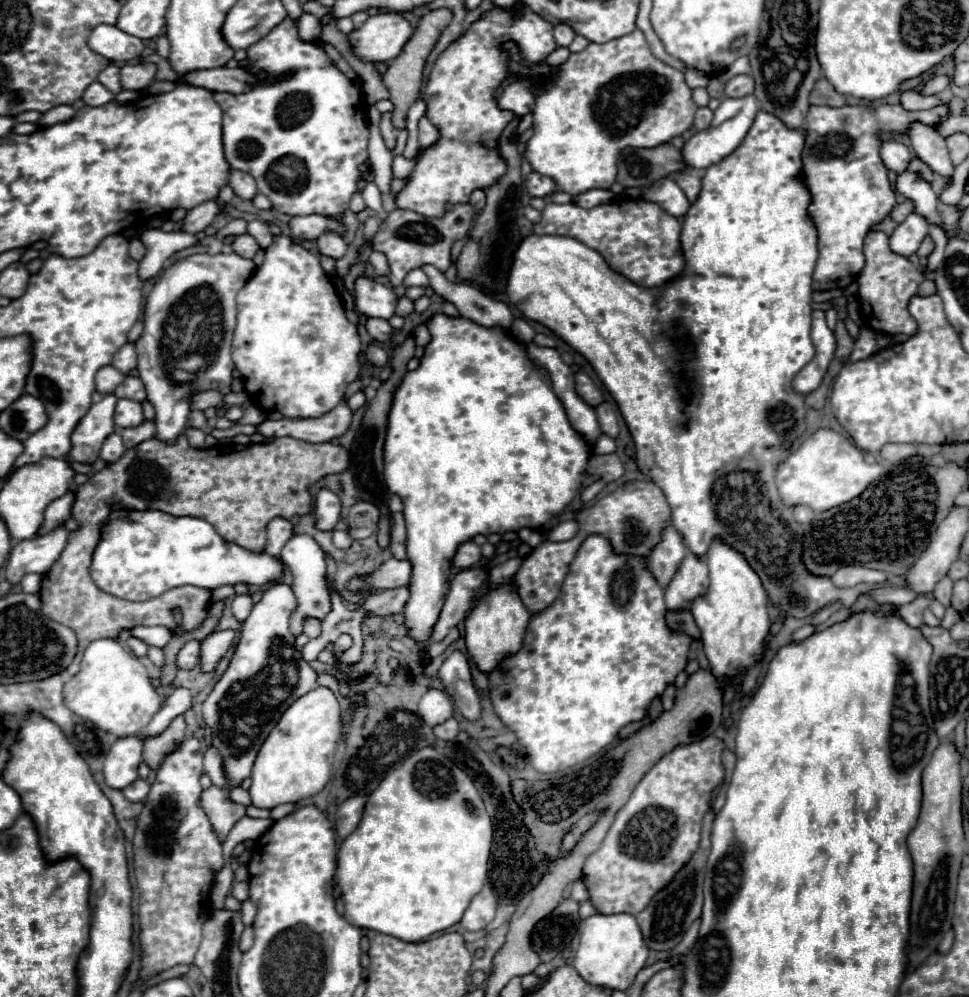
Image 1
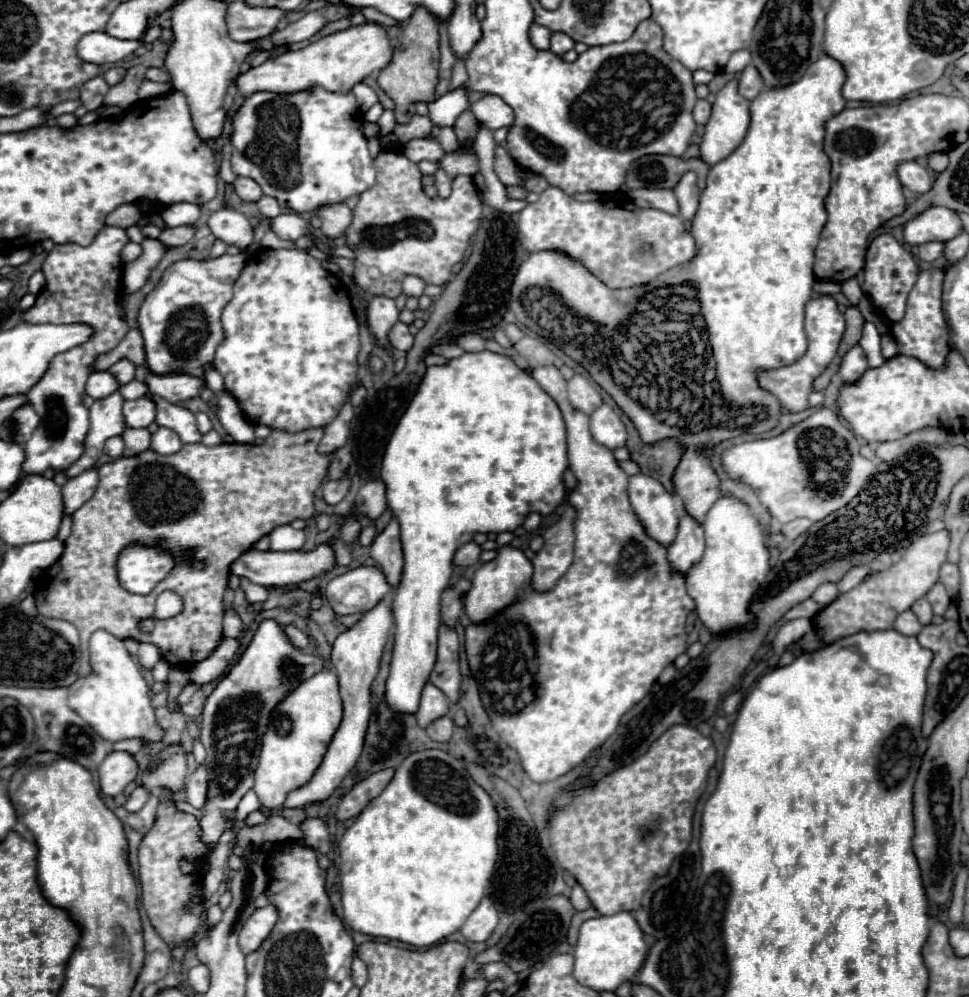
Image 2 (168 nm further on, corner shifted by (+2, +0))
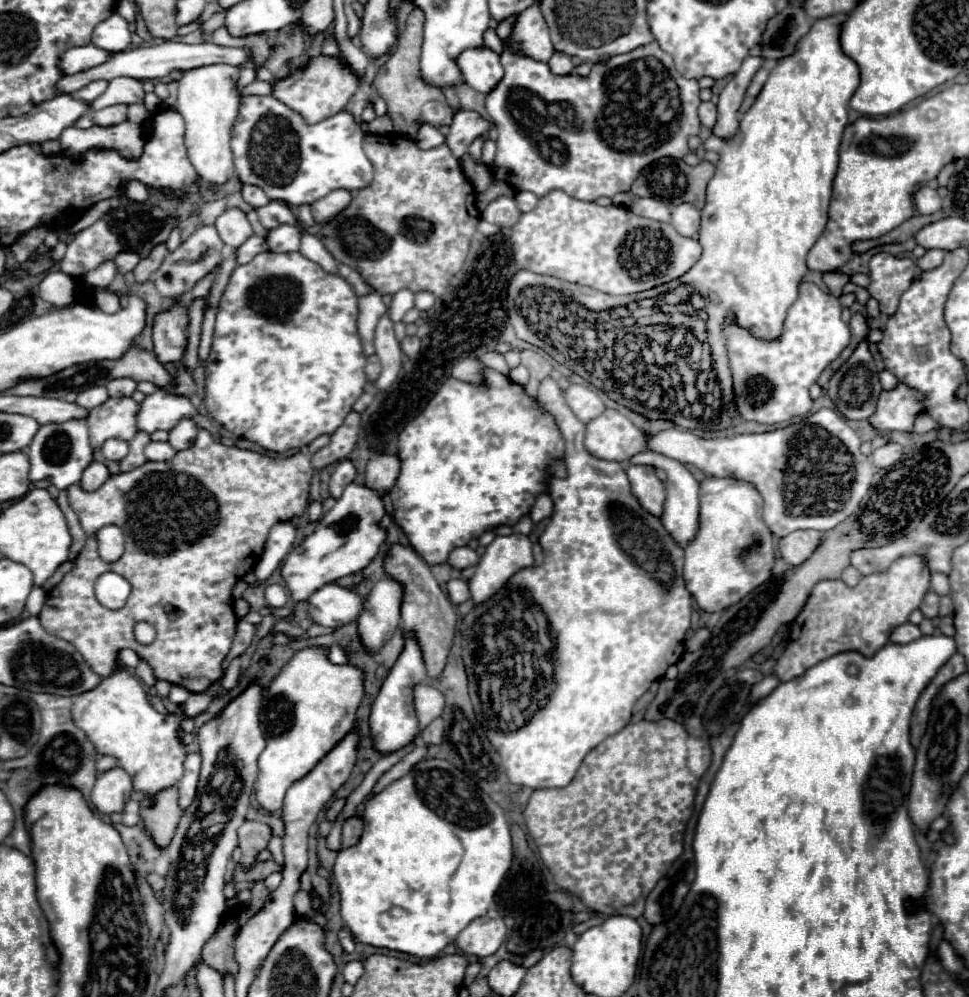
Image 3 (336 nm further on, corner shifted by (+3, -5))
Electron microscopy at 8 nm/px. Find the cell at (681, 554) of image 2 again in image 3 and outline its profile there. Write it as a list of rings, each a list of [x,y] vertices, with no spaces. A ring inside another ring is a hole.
[[[641,451],[637,455],[633,455],[629,459],[629,465],[641,465],[641,463],[649,463],[655,467],[661,467],[667,473],[667,501],[663,507],[663,515],[661,521],[665,525],[665,529],[669,531],[669,535],[673,537],[673,541],[685,549],[697,535],[699,529],[699,483],[695,481],[695,477],[685,469],[683,463],[677,463],[675,459],[657,455],[657,453],[649,453],[649,451]]]

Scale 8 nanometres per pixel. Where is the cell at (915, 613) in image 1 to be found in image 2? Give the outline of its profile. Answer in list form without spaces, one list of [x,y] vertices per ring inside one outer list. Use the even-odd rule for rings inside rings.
[[[906,610],[906,612],[898,614],[898,618],[894,622],[894,630],[898,630],[900,634],[906,634],[906,636],[916,636],[922,630],[922,624],[914,616],[914,612]]]

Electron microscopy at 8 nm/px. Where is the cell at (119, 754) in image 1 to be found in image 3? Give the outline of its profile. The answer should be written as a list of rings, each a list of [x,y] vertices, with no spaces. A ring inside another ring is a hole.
[[[113,767],[97,777],[91,801],[101,813],[117,813],[123,811],[125,803],[129,801],[131,789],[131,775],[121,767]]]

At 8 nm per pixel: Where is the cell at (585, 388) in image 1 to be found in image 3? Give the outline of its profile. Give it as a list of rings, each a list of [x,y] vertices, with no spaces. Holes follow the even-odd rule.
[[[569,385],[565,389],[565,401],[583,423],[593,421],[597,415],[601,415],[601,411],[605,411],[605,405],[599,395],[595,395],[583,385]]]

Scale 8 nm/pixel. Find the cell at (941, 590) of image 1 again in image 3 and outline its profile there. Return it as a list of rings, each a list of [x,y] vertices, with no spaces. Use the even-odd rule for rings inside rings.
[[[929,591],[929,593],[925,595],[925,599],[921,601],[921,607],[919,607],[919,609],[923,611],[923,615],[925,615],[927,619],[935,619],[935,617],[939,615],[939,595],[933,593],[933,591]]]

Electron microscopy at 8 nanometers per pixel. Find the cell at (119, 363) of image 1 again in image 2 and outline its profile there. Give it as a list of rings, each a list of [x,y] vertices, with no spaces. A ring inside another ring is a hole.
[[[118,360],[118,362],[116,362],[108,372],[110,372],[110,374],[114,374],[114,378],[118,380],[118,384],[120,384],[120,386],[124,386],[124,384],[128,384],[128,382],[132,382],[132,380],[134,380],[136,366],[134,366],[132,362],[128,362],[128,360]]]

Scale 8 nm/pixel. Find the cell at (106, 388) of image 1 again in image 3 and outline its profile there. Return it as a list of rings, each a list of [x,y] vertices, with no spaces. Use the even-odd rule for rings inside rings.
[[[89,387],[89,389],[85,389],[85,391],[79,393],[77,403],[81,407],[85,407],[85,409],[93,409],[93,407],[105,403],[107,399],[109,399],[109,393],[107,393],[105,387]]]

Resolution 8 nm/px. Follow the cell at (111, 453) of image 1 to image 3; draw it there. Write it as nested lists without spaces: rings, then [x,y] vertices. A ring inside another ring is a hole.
[[[109,439],[109,441],[103,443],[101,453],[103,453],[105,459],[121,461],[129,453],[129,443],[127,441],[121,441],[121,439]]]

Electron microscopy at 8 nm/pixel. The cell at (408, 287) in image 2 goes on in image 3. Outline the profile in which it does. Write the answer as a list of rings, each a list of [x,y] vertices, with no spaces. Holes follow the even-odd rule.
[[[401,289],[399,293],[393,295],[391,307],[389,307],[389,313],[391,313],[393,321],[401,321],[403,315],[413,307],[413,297],[415,297],[415,293],[409,291],[409,289]]]

